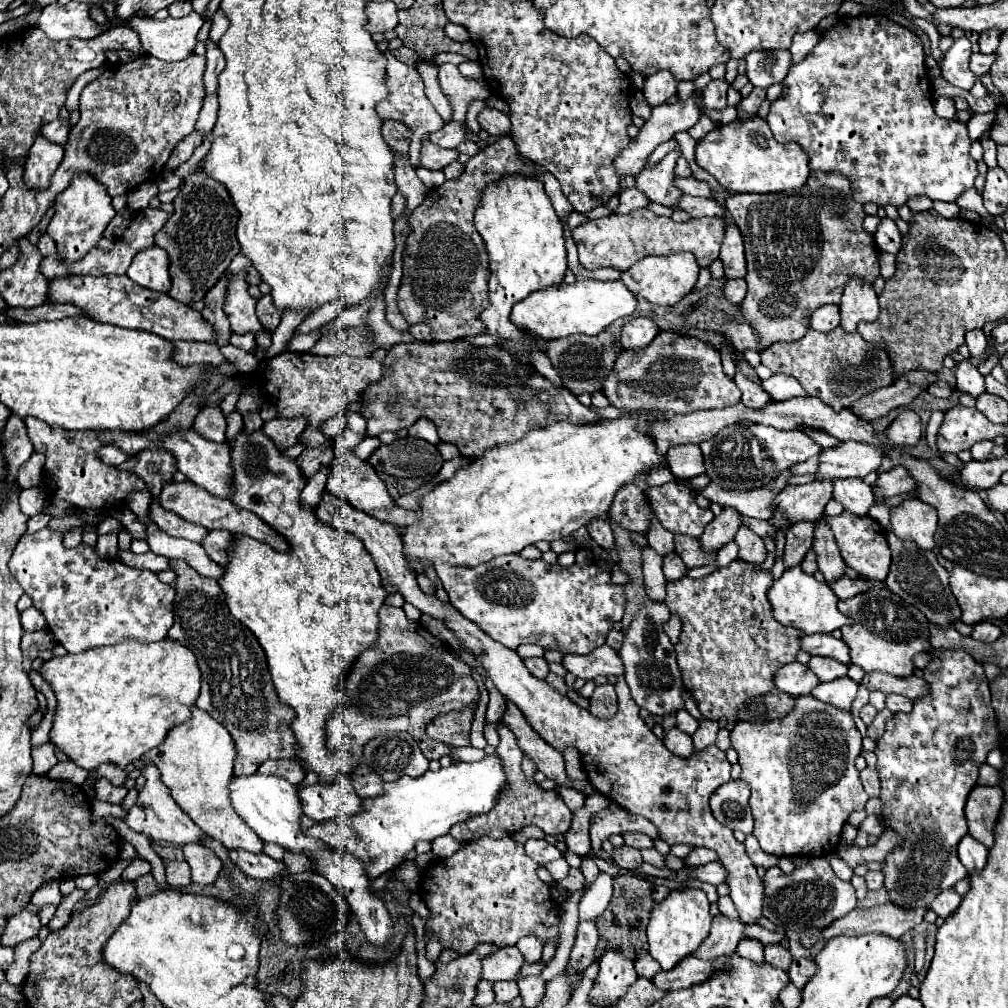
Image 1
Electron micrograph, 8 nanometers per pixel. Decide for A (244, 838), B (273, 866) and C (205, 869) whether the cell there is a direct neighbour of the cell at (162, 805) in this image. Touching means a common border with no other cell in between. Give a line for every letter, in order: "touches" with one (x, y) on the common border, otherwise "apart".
A: touches (184, 810)
B: touches (230, 857)
C: touches (209, 849)

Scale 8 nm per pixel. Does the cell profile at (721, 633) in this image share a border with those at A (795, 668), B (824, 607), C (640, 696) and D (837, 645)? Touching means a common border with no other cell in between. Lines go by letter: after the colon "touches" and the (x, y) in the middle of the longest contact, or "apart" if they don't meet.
A: touches (779, 670)
B: touches (774, 615)
C: touches (679, 668)
D: touches (800, 641)

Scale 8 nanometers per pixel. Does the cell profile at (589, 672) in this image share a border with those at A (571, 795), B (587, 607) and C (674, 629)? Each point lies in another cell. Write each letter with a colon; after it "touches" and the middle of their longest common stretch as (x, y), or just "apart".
A: apart
B: touches (585, 654)
C: apart

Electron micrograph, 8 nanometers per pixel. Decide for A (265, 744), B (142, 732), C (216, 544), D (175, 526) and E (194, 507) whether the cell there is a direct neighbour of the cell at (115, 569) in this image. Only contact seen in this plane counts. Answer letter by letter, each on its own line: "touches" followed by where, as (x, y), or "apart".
A: touches (173, 610)
B: touches (116, 643)
C: apart
D: apart
E: apart

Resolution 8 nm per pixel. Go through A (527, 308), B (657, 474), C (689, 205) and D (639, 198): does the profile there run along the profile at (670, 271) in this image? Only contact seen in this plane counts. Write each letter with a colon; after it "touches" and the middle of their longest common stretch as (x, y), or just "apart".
A: touches (628, 287)
B: apart
C: apart
D: apart

